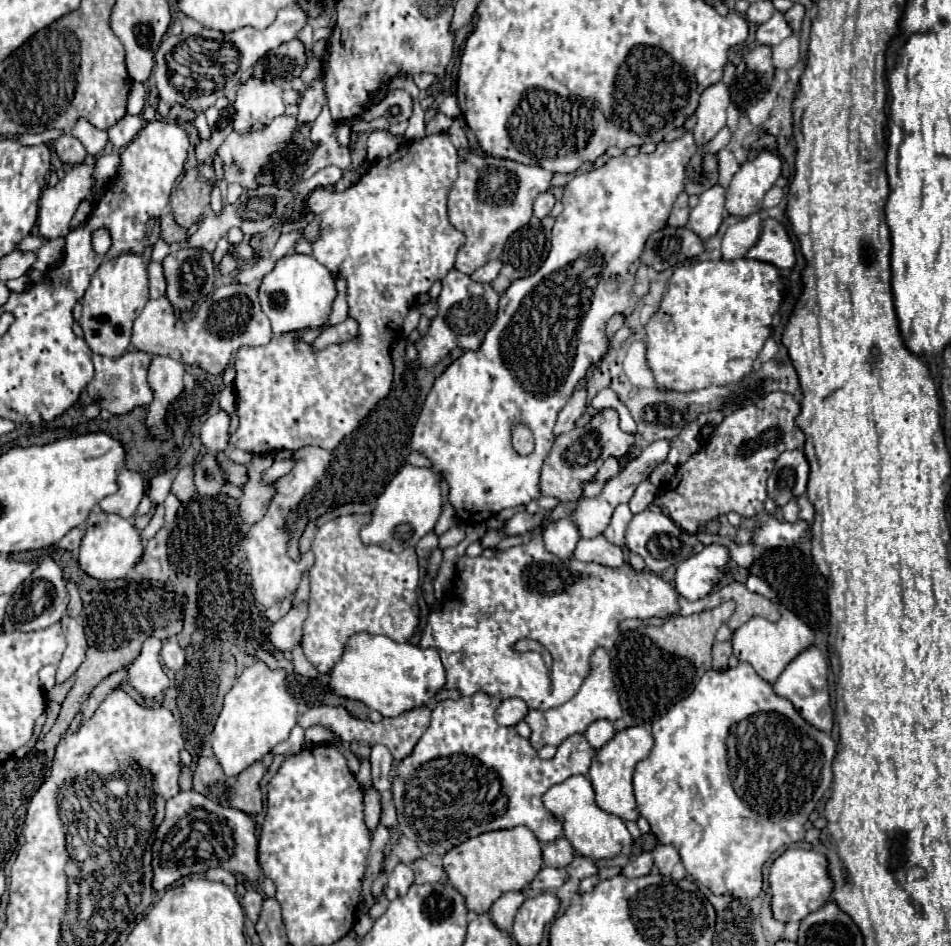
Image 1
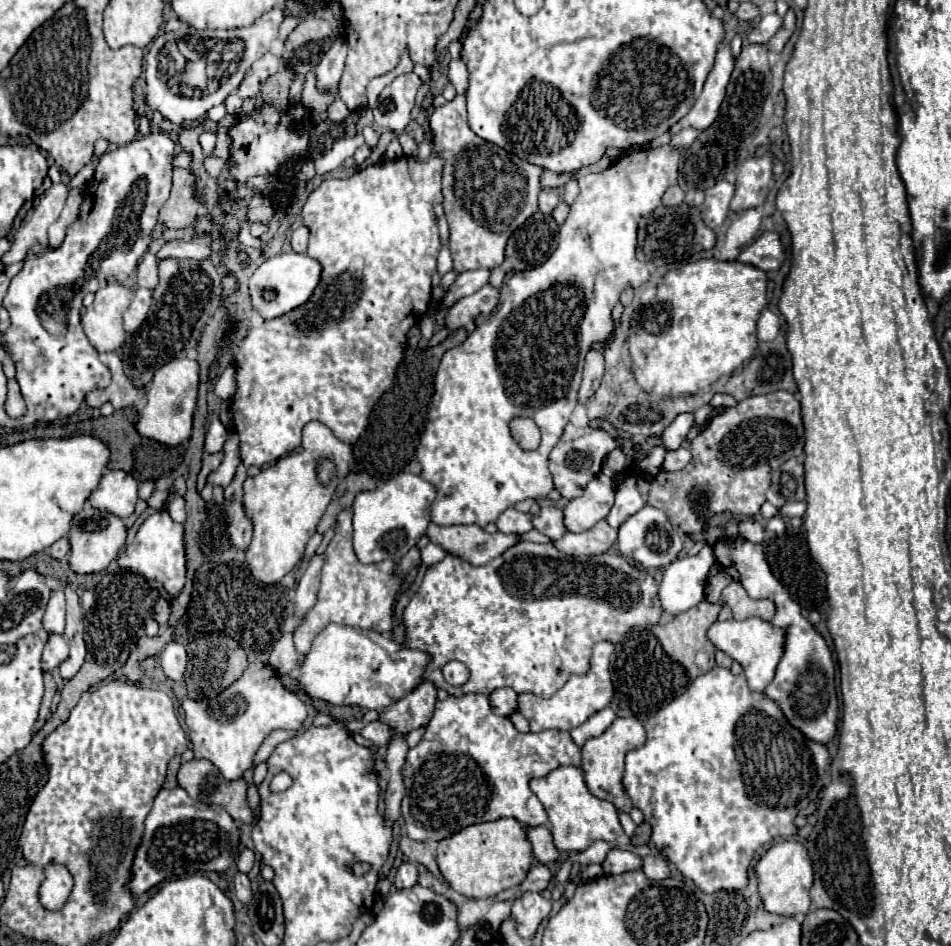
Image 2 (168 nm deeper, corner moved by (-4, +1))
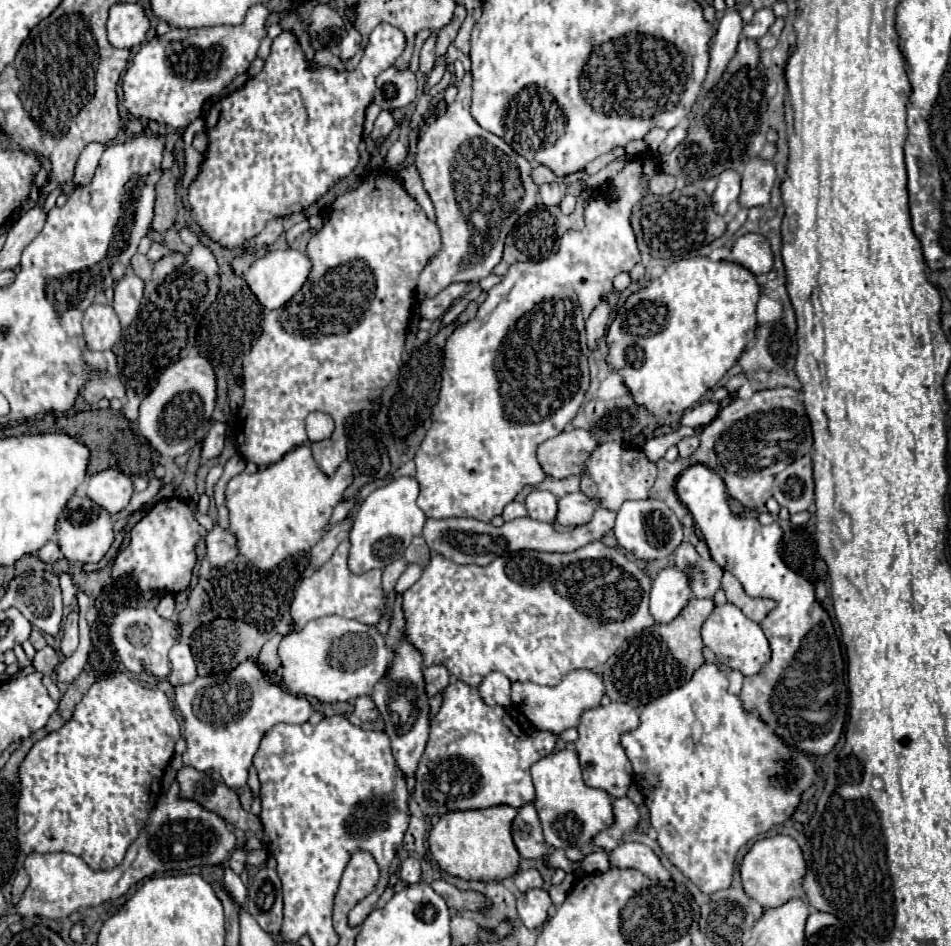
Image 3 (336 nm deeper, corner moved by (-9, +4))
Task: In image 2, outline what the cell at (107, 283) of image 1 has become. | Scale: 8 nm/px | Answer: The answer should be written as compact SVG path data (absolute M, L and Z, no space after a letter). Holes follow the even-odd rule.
M109 283L95 293L95 301L81 317L81 325L91 345L103 351L117 351L125 343L125 329L121 317L133 299L131 287Z

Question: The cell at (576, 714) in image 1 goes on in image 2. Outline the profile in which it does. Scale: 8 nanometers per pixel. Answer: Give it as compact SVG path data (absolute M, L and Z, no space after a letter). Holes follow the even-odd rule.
M603 641L597 643L593 647L593 657L591 657L591 669L585 675L573 675L569 677L569 681L565 683L565 687L561 687L553 697L545 699L545 697L537 697L535 693L521 693L517 697L517 711L529 721L531 731L539 733L545 729L565 729L571 731L579 725L583 725L593 713L601 711L603 707L609 705L611 697L613 697L613 685L611 685L611 677L609 677L609 657L613 653L613 645Z

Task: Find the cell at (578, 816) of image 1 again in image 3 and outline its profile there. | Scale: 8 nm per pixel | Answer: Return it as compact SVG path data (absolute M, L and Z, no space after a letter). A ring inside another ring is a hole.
M560 750L552 756L538 760L532 768L532 782L536 788L536 810L544 828L544 838L548 846L556 850L566 850L572 846L582 846L590 842L598 832L614 824L612 798L598 788L590 788L582 780L578 756L572 750Z

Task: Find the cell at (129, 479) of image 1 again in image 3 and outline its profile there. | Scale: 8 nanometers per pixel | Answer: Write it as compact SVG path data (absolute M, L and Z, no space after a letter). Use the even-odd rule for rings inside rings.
M118 468L102 470L88 480L88 498L98 506L106 508L110 514L124 510L134 494L130 476L122 474Z

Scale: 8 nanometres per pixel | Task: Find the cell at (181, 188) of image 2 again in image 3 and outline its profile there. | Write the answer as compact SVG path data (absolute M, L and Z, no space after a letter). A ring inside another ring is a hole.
M166 170L158 182L158 194L156 194L156 210L154 210L154 222L152 228L158 232L166 232L176 222L176 184L178 176L172 170Z

